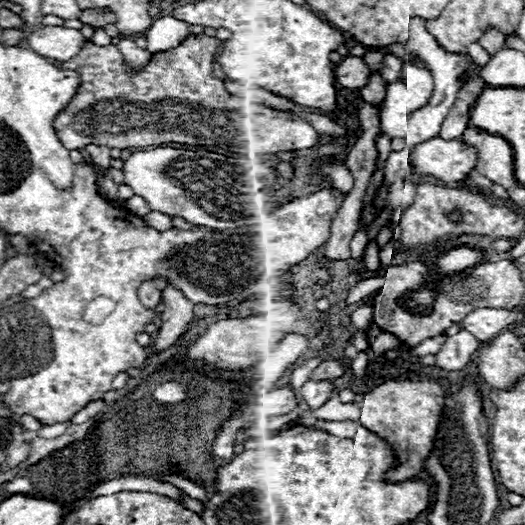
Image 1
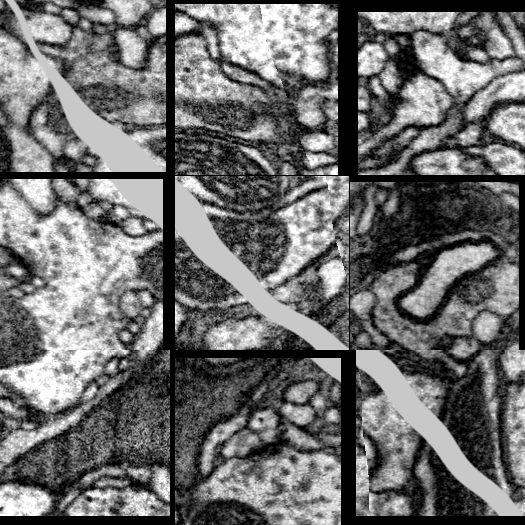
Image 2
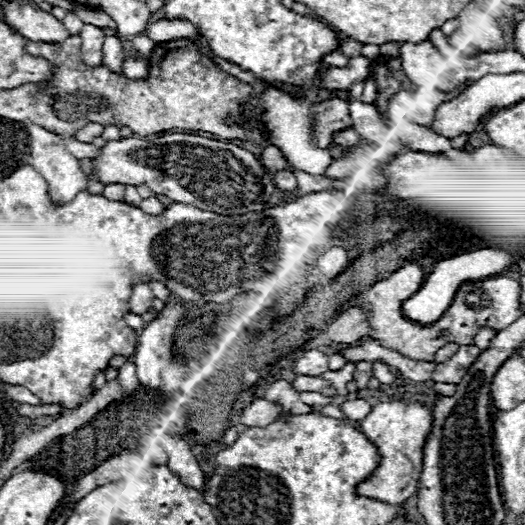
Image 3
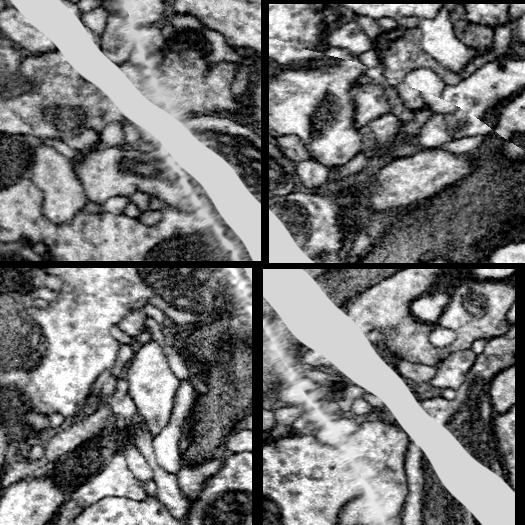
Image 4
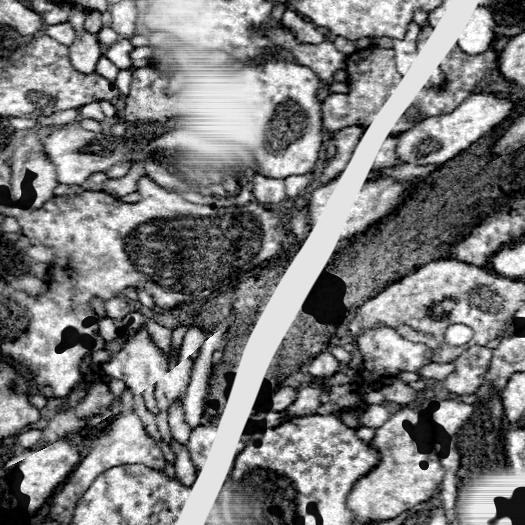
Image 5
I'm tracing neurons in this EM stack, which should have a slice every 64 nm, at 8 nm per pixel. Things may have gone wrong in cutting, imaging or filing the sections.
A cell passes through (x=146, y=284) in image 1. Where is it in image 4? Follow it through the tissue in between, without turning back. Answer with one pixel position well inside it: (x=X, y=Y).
(x=134, y=324)

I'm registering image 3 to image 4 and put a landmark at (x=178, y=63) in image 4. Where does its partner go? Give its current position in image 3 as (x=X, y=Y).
(x=166, y=76)

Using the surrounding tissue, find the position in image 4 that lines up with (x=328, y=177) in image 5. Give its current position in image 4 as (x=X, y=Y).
(x=372, y=166)

